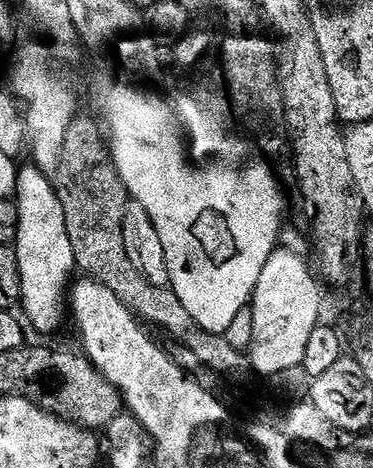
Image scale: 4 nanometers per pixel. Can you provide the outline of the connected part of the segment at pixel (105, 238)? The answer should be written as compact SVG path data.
M82 114L68 126L68 134L64 137L64 154L60 154L60 166L53 173L52 181L60 198L60 206L64 206L64 222L72 242L74 262L83 277L112 290L112 294L116 294L116 298L120 298L120 302L124 302L124 306L141 321L159 324L178 342L185 341L182 339L193 332L196 333L195 345L212 340L211 333L196 331L194 319L188 310L184 310L184 302L180 302L173 288L152 286L152 282L148 282L148 278L144 278L144 274L132 266L132 258L128 258L128 250L124 250L124 214L128 207L126 187L110 156L97 119L90 117L89 120Z

